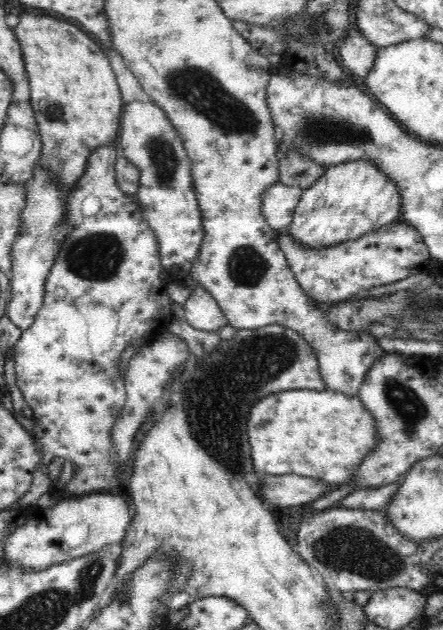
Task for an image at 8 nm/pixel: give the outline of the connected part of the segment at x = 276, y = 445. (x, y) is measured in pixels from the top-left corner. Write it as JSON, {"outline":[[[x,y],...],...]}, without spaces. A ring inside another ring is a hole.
{"outline":[[[327,389],[275,393],[251,409],[249,441],[255,473],[295,473],[328,485],[344,484],[351,479],[367,451],[373,449],[378,439],[375,431],[375,419],[363,409],[358,396],[347,397],[340,391]]]}

